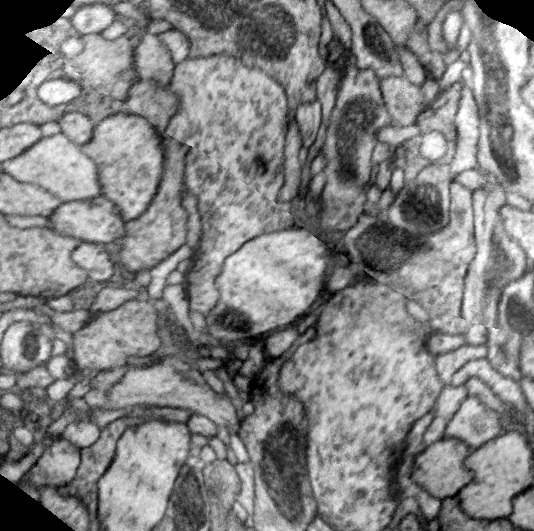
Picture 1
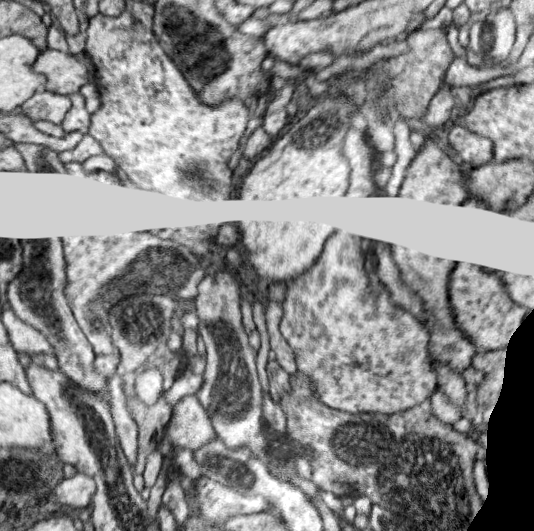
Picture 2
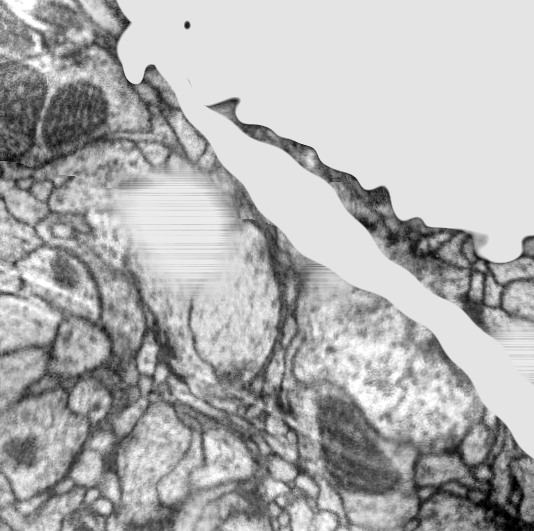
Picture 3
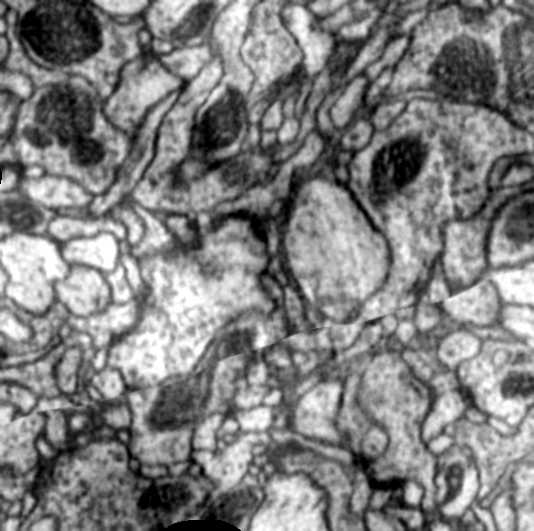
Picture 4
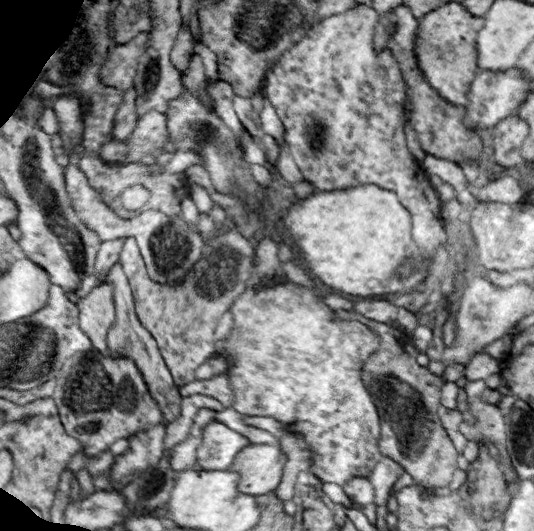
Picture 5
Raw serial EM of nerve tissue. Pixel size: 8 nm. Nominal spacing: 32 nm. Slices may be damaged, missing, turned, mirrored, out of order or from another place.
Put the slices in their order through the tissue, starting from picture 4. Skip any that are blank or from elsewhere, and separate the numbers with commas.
4, 3, 5, 1, 2

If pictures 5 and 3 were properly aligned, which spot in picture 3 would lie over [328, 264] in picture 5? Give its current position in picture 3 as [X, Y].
[264, 301]

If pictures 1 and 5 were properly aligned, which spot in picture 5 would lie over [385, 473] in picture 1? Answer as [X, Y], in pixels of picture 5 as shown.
[308, 438]

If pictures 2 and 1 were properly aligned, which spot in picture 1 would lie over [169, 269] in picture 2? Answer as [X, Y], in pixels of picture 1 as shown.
[378, 244]

